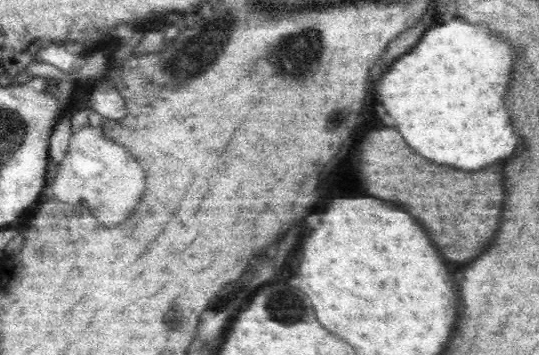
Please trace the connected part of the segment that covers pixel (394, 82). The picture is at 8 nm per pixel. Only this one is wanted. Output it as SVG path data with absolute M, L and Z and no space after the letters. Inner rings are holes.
M449 20L443 26L429 28L419 42L391 66L379 88L381 102L385 104L387 114L395 120L395 126L405 142L425 160L459 170L481 170L497 158L501 160L511 154L513 142L517 144L519 140L513 134L513 122L499 100L509 58L501 54L499 46L489 44L481 34L473 32L475 28L469 30L469 26L459 20Z

